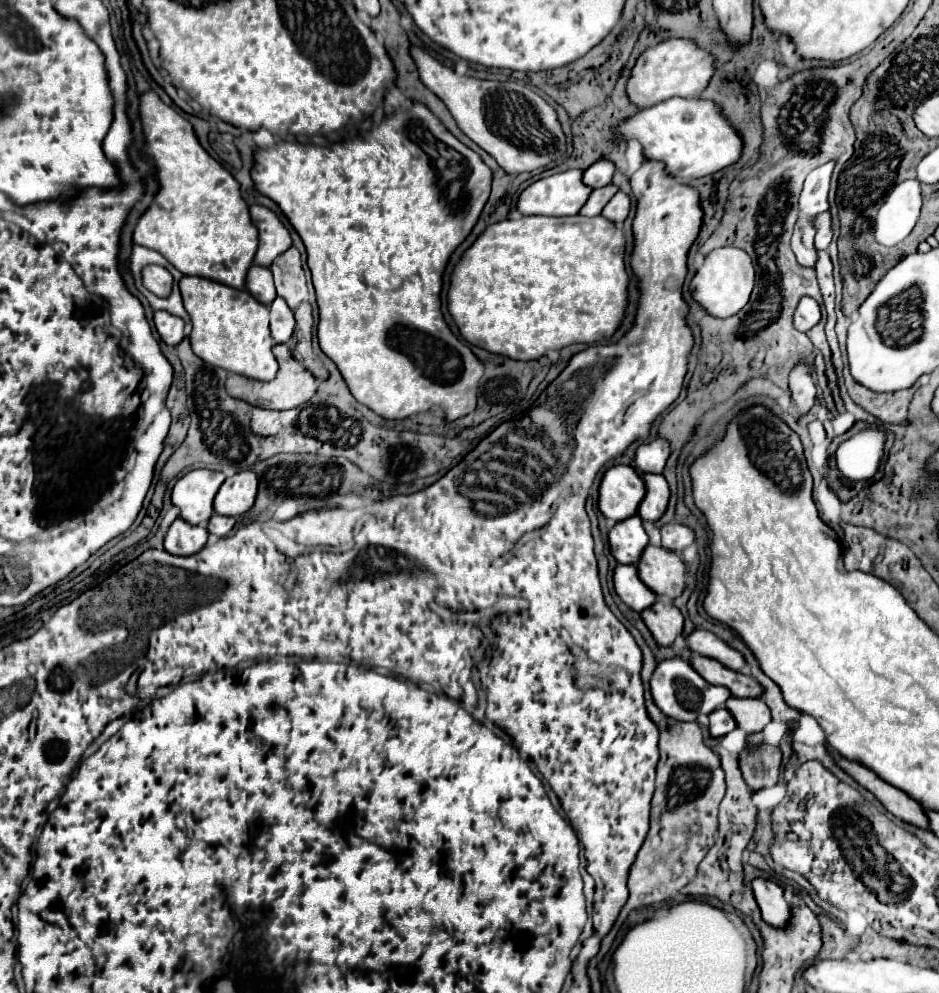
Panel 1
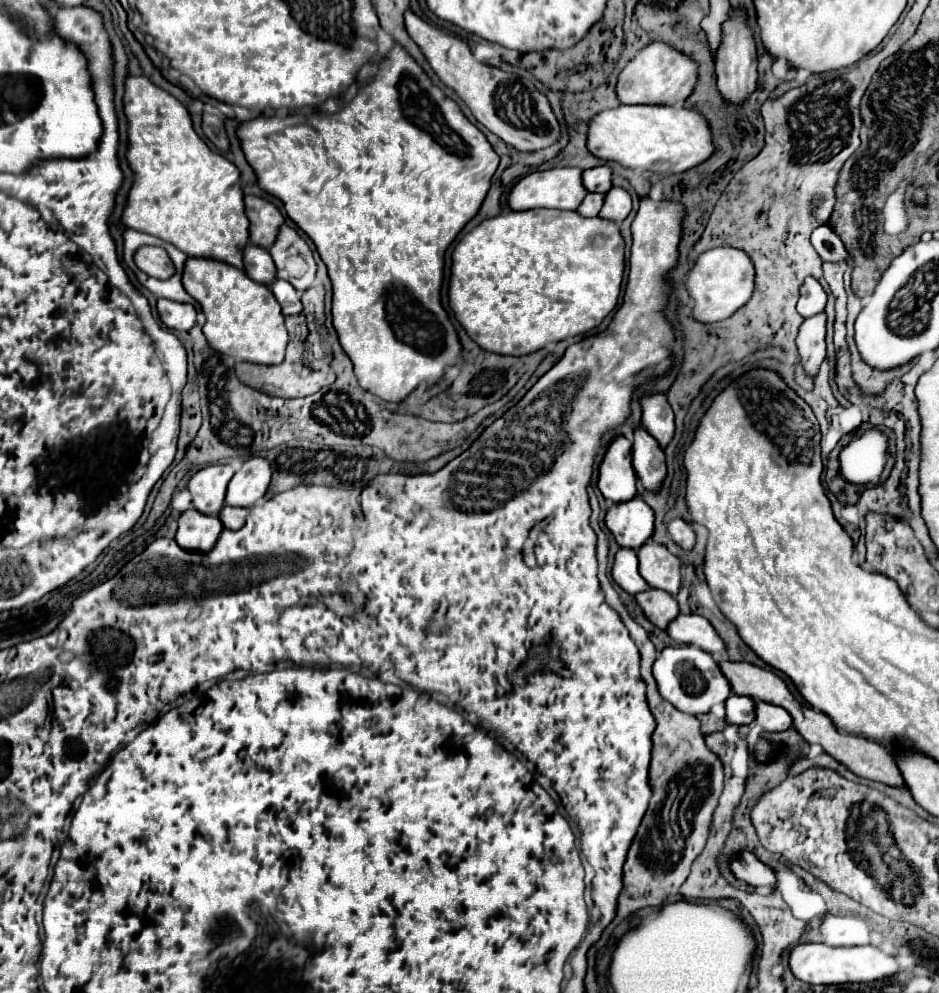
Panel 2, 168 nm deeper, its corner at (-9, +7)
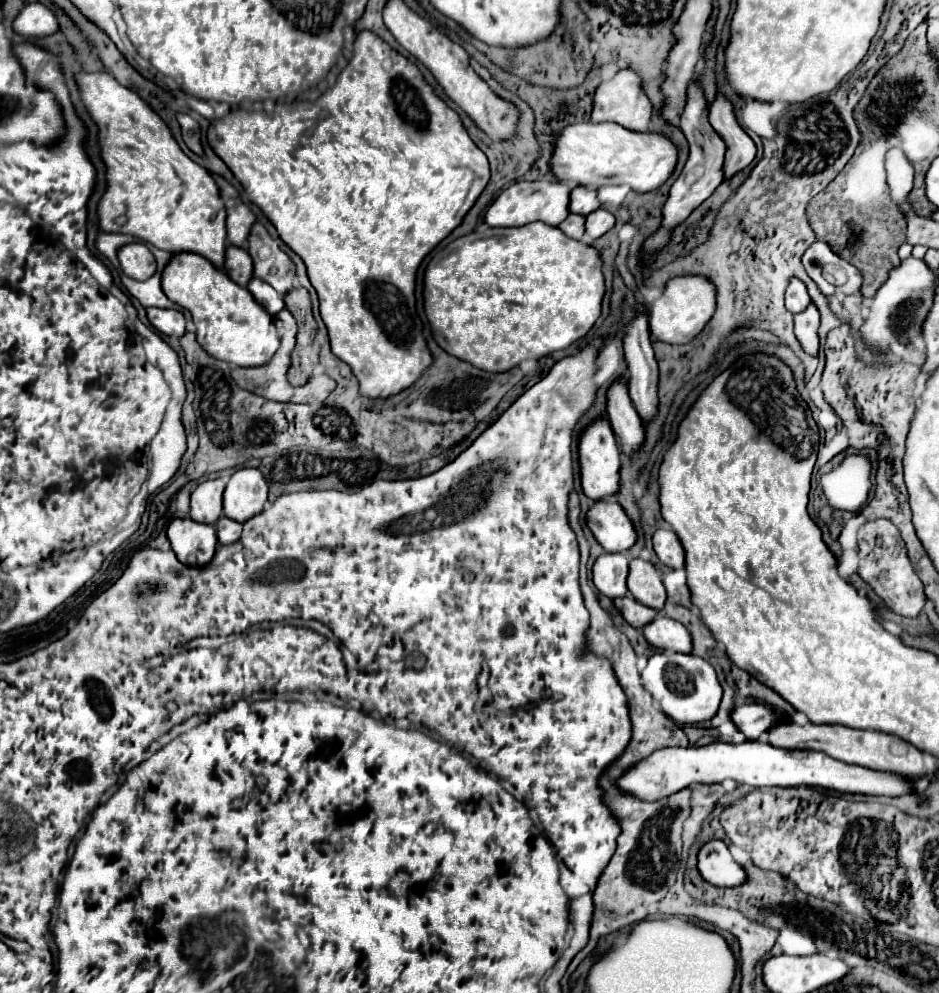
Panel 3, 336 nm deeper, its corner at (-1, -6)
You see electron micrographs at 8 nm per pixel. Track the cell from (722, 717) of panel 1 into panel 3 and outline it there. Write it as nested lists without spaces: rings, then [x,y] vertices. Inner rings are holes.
[[[748,702],[744,706],[738,706],[730,714],[734,726],[748,738],[756,740],[760,734],[764,734],[776,720],[782,718],[782,712],[772,704],[760,704],[760,702]]]

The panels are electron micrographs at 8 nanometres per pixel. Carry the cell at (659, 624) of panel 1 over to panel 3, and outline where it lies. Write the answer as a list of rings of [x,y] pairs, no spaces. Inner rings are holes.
[[[624,596],[624,598],[618,598],[614,600],[616,608],[622,612],[624,620],[634,626],[634,628],[644,628],[646,624],[650,624],[654,618],[656,618],[656,610],[654,608],[648,608],[648,606],[642,606],[640,602],[636,602],[632,596]]]

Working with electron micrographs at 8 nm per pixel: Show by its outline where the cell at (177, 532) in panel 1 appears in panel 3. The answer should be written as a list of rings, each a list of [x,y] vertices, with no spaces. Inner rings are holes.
[[[176,518],[168,526],[168,540],[176,558],[186,566],[204,566],[218,546],[216,530],[190,518]]]

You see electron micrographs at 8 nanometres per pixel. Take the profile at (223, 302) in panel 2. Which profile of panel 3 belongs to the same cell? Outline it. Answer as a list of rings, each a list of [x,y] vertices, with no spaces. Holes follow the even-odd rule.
[[[176,254],[168,262],[162,278],[164,294],[186,308],[196,324],[198,344],[216,360],[224,360],[234,366],[252,368],[264,366],[280,348],[280,338],[272,316],[254,300],[248,288],[238,286],[226,272],[216,270],[206,258],[198,254]]]

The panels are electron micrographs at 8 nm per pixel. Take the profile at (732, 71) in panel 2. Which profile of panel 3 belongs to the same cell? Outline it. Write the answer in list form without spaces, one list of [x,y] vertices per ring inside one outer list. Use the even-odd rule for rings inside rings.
[[[716,94],[716,100],[710,106],[710,124],[728,146],[724,178],[730,178],[754,160],[756,144],[738,124],[734,104],[724,94]]]

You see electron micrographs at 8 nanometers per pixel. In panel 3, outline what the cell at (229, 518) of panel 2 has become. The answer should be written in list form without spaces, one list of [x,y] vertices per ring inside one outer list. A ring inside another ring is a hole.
[[[220,516],[216,522],[216,534],[218,534],[218,542],[220,544],[232,544],[240,538],[242,534],[242,524],[234,522],[226,516]]]

